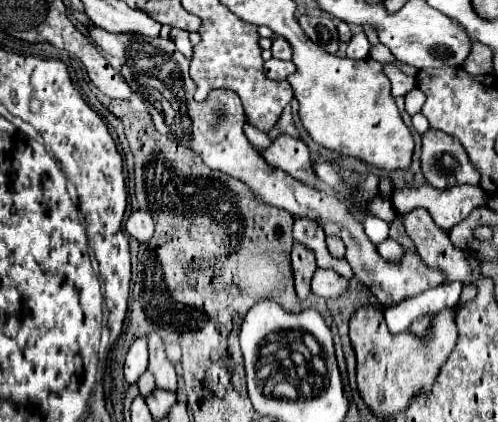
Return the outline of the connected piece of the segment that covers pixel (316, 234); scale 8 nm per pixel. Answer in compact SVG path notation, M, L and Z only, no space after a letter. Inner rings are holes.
M296 219L294 221L294 239L314 251L318 267L334 269L336 273L340 273L346 279L354 277L352 267L348 265L346 259L332 259L332 255L328 253L328 247L326 247L324 229L316 221L312 221L312 219Z

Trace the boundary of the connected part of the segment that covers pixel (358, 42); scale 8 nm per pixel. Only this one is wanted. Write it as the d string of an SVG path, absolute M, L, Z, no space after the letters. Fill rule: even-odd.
M356 29L354 35L352 35L352 39L348 41L346 55L350 59L364 59L364 57L368 57L368 49L370 49L370 43L368 43L364 31L362 29Z

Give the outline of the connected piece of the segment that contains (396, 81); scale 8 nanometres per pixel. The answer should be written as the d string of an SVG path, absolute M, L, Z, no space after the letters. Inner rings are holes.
M384 63L382 69L384 69L384 75L390 79L391 94L394 95L394 97L405 96L410 89L416 87L416 85L414 85L416 79L404 75L404 73L402 73L398 67L394 67L392 63Z

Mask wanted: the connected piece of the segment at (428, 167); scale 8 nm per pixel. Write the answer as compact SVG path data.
M428 129L422 135L420 163L424 177L432 187L446 189L452 185L480 183L480 173L468 161L460 141L444 131Z

